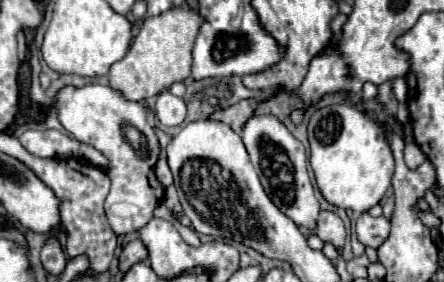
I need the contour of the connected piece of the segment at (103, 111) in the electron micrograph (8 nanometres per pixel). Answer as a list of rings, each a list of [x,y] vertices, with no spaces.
[[[87,83],[83,87],[61,87],[55,95],[53,107],[67,133],[71,133],[79,143],[95,147],[109,159],[107,175],[111,179],[111,191],[105,199],[105,213],[113,231],[125,235],[145,227],[153,219],[155,205],[163,199],[163,187],[155,179],[159,141],[155,129],[147,123],[143,103],[125,99],[121,91],[115,91],[109,85]]]

